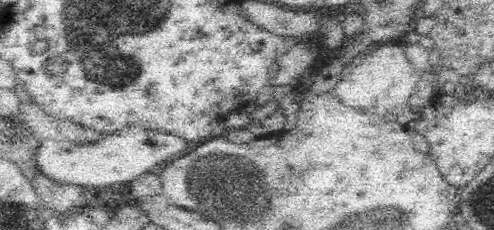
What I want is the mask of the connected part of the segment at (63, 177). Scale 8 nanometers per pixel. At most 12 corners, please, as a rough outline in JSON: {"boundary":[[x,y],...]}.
{"boundary":[[130,124],[85,145],[40,141],[59,183],[98,192],[185,154],[188,142]]}

